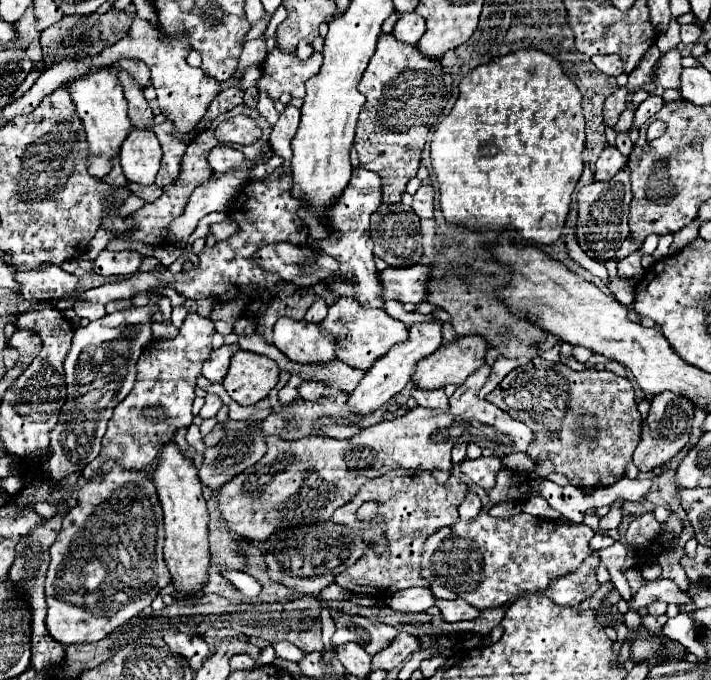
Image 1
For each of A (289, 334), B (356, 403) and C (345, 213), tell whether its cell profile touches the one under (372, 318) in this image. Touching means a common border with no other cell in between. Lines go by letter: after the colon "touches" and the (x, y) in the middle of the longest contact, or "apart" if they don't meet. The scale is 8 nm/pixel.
A: touches (333, 335)
B: touches (389, 350)
C: touches (360, 302)

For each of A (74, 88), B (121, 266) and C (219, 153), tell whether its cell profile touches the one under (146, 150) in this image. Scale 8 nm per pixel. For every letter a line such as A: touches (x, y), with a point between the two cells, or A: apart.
A: touches (122, 141)
B: apart
C: apart

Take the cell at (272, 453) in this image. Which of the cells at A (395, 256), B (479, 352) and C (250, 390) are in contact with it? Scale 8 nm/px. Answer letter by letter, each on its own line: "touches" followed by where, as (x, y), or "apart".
A: apart
B: touches (472, 372)
C: apart

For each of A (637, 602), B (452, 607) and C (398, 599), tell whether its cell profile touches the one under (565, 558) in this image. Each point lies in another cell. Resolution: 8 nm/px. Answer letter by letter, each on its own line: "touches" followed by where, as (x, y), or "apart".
A: apart
B: touches (462, 600)
C: touches (431, 592)

